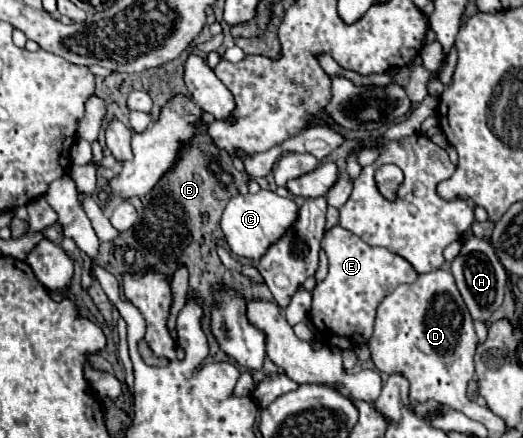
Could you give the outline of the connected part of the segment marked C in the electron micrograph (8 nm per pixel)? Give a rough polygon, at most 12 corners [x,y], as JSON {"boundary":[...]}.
{"boundary":[[238,195],[220,227],[234,255],[258,261],[298,219],[290,197]]}

